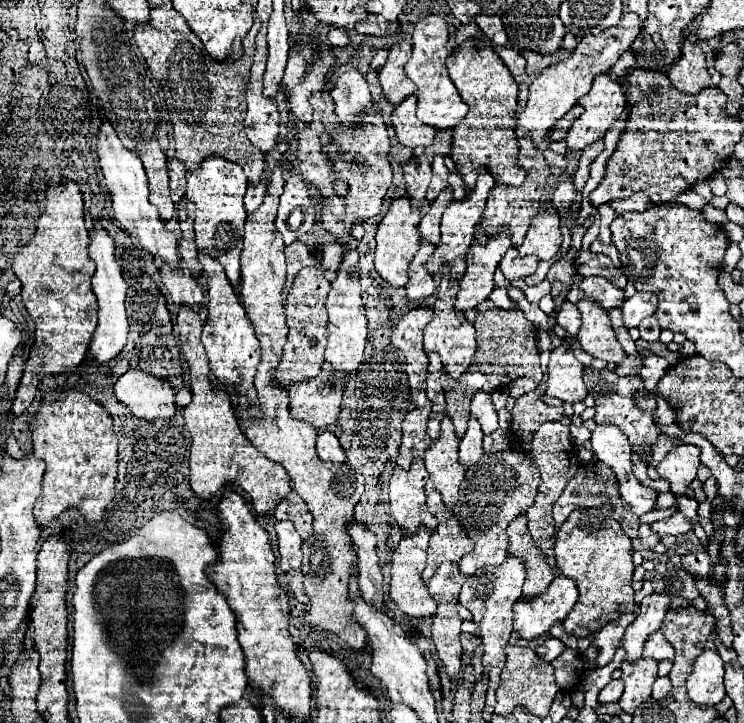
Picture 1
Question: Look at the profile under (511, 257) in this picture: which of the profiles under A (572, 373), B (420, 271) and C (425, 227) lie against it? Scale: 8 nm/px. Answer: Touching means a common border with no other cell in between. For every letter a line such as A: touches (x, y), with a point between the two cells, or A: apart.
A: apart
B: apart
C: apart

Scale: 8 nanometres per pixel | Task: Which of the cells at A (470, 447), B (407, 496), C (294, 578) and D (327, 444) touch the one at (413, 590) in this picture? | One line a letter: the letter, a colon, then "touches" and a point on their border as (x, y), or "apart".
A: apart
B: touches (418, 529)
C: apart
D: apart

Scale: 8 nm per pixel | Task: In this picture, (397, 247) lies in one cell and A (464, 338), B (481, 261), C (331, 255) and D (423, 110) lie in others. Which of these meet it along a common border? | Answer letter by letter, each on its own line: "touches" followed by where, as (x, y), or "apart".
A: apart
B: apart
C: apart
D: apart

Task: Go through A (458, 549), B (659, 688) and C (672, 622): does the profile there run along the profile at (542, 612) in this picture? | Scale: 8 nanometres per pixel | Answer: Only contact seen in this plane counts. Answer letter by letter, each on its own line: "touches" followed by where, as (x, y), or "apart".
A: apart
B: apart
C: apart

